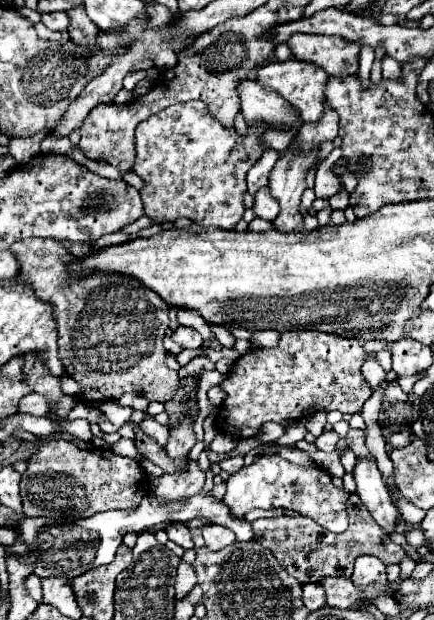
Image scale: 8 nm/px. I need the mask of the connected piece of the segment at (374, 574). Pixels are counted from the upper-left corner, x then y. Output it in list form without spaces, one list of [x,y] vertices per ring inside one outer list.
[[[359,557],[355,561],[355,569],[351,581],[357,589],[365,589],[375,583],[387,583],[385,565],[377,557]]]

